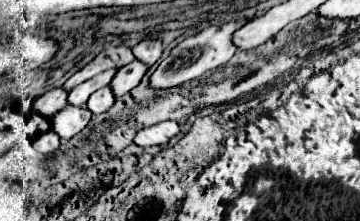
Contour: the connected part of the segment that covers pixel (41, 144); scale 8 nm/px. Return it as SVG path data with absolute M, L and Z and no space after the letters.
M49 130L49 132L45 132L45 134L41 134L41 136L37 136L35 140L33 140L33 148L37 150L37 152L41 152L41 154L51 154L51 152L55 152L57 148L59 148L59 138L57 138L57 134L53 132L53 130Z

